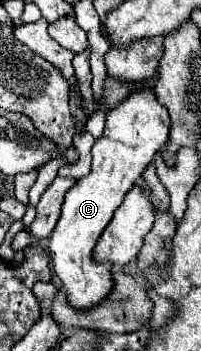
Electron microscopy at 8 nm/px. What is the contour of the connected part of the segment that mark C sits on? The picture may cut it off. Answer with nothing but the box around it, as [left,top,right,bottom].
[50,89,170,309]

